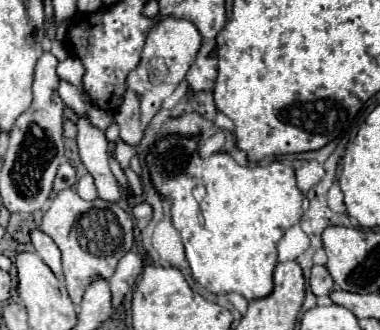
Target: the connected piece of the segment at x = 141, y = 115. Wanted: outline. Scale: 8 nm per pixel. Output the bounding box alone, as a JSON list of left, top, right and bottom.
[114,19,202,145]

